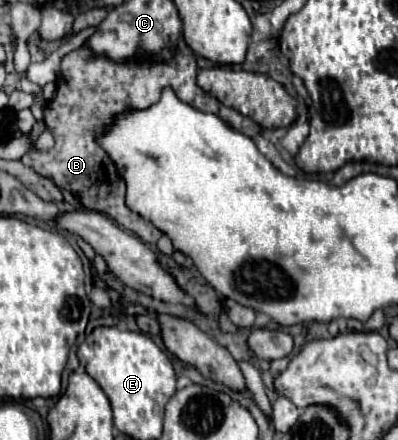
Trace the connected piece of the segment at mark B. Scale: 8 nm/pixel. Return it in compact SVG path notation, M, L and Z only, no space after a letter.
M86 45L72 51L62 59L62 71L58 77L58 93L52 101L44 107L44 123L48 131L54 135L54 149L44 153L28 153L22 157L22 163L32 167L38 175L52 179L60 189L66 189L74 193L84 207L90 211L98 211L108 215L110 219L118 221L120 227L132 231L138 235L144 243L156 243L162 237L162 231L158 231L150 221L134 213L124 203L124 179L116 173L116 167L108 153L96 143L96 137L104 133L108 125L114 123L114 119L128 111L128 109L148 109L160 99L160 93L164 87L172 87L176 97L188 105L192 105L198 111L204 113L216 113L220 119L224 119L232 129L254 137L262 129L250 119L242 117L238 111L224 107L218 99L210 97L196 85L196 55L190 49L176 51L174 59L170 63L114 63L106 57L94 57Z

